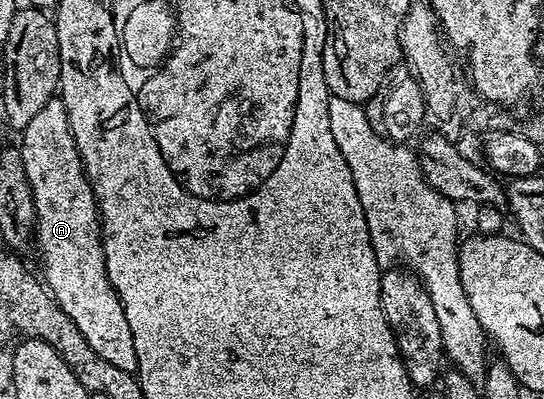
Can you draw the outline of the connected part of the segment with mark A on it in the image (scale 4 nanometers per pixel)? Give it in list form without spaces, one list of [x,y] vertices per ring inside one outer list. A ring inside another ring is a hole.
[[[59,97],[46,101],[46,105],[42,105],[42,109],[34,116],[34,121],[26,125],[21,139],[24,140],[19,140],[18,143],[20,156],[22,165],[26,165],[26,177],[30,177],[36,210],[34,243],[37,248],[40,246],[40,267],[44,270],[42,282],[56,304],[64,310],[66,317],[70,317],[70,321],[74,321],[74,325],[82,331],[90,349],[94,349],[98,357],[110,361],[111,365],[116,365],[119,369],[135,372],[134,337],[130,337],[130,324],[126,321],[122,301],[106,273],[104,240],[100,234],[100,208],[88,174],[84,172],[84,162],[80,160],[80,150],[72,136],[63,101]]]

